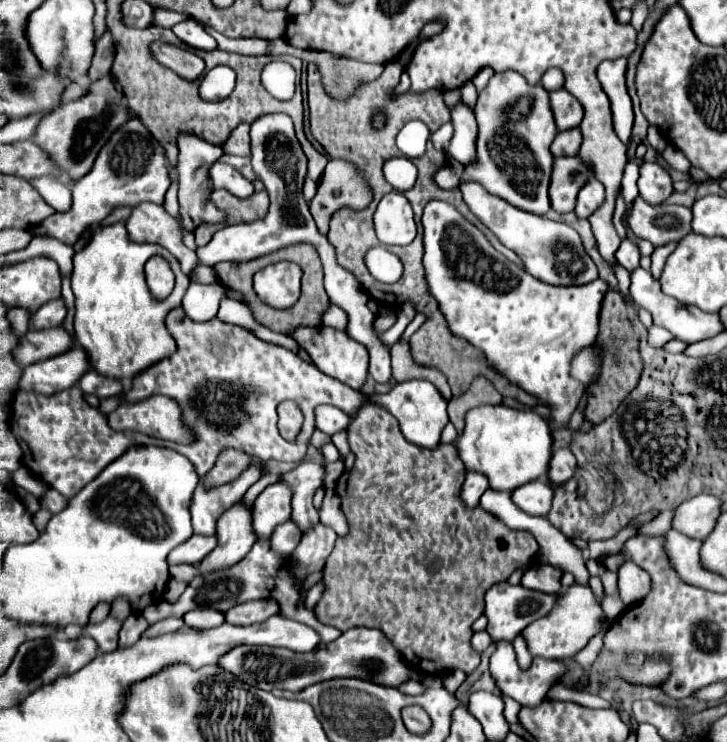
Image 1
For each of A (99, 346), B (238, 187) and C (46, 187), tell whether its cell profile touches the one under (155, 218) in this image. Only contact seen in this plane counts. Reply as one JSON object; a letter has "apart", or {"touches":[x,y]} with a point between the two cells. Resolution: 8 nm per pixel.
{"A":{"touches":[157,244]},"B":"apart","C":"apart"}

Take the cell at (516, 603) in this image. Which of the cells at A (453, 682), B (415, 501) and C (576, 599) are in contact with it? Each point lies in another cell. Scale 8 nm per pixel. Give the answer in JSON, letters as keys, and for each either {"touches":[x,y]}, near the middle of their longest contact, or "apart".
{"A":"apart","B":{"touches":[485,593]},"C":{"touches":[540,617]}}

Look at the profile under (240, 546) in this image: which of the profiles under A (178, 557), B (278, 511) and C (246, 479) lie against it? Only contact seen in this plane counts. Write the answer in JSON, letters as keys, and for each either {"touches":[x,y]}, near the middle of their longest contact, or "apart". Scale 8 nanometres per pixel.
{"A":{"touches":[200,560]},"B":{"touches":[251,525]},"C":{"touches":[223,513]}}

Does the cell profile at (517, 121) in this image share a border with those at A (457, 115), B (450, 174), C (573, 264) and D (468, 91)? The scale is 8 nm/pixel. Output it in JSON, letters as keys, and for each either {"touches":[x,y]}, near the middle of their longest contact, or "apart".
{"A":{"touches":[475,137]},"B":{"touches":[462,172]},"C":{"touches":[502,198]},"D":{"touches":[476,100]}}

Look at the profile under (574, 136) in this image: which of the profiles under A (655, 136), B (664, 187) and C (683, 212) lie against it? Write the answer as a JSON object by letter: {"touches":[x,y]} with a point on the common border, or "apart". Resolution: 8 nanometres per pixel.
{"A":"apart","B":"apart","C":"apart"}

